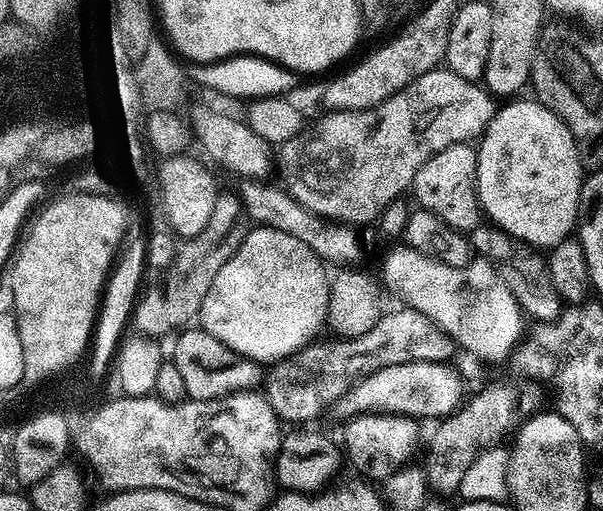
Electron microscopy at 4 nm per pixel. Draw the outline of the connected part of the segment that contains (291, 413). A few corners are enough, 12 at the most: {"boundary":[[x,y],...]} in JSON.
{"boundary":[[401,305],[353,339],[268,368],[278,419],[305,425],[384,367],[452,360],[453,338]]}

